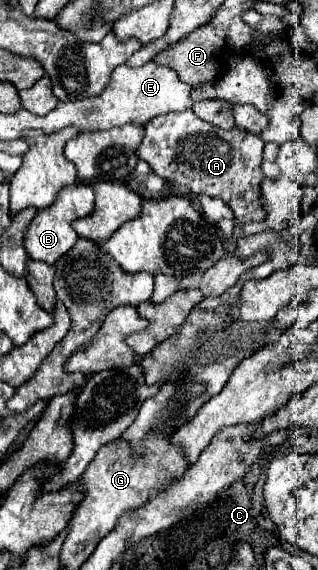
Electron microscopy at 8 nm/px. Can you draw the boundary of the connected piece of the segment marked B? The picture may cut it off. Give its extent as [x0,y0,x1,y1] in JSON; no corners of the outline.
[24,184,94,264]

